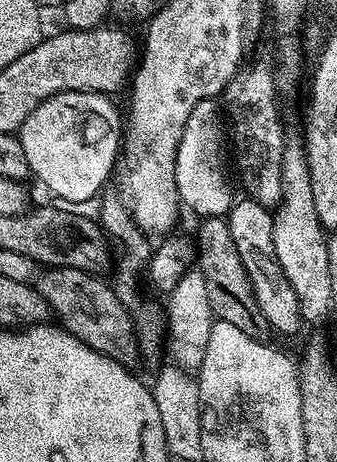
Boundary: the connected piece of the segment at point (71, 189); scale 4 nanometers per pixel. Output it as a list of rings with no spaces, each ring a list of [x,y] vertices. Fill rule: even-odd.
[[[62,92],[50,96],[26,120],[18,131],[22,148],[26,151],[26,160],[31,177],[37,178],[61,203],[88,202],[95,199],[109,185],[108,177],[116,166],[116,153],[122,150],[122,122],[116,111],[113,99],[106,94],[94,92]]]

